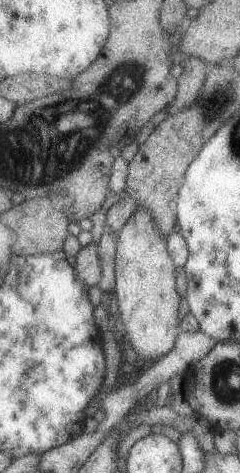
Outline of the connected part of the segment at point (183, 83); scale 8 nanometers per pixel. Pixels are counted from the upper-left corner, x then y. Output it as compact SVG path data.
M187 56L187 60L181 65L183 74L178 78L175 100L167 106L168 114L175 114L189 108L199 98L209 69L205 60L194 56Z

